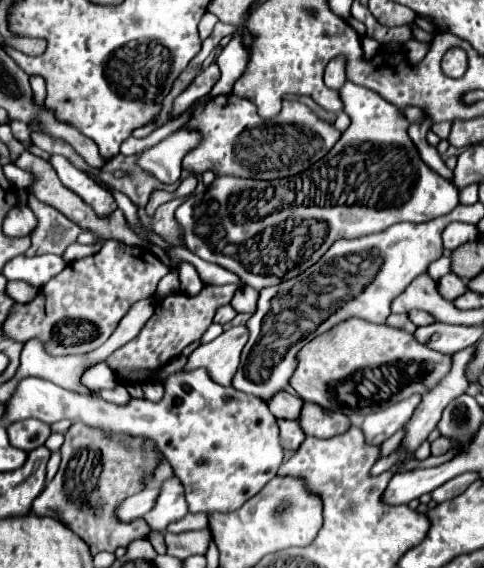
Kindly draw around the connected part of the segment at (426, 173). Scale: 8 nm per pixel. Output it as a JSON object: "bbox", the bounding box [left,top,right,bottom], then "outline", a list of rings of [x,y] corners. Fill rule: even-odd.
{"bbox":[175,80,459,290],"outline":[[[349,80],[339,94],[345,104],[345,114],[351,118],[351,126],[323,160],[297,176],[281,180],[217,176],[203,194],[191,194],[181,208],[175,210],[175,218],[183,228],[183,242],[193,254],[235,272],[243,284],[261,290],[301,274],[341,238],[361,238],[383,232],[397,222],[427,222],[433,216],[431,212],[445,214],[445,210],[453,210],[459,204],[459,190],[419,158],[417,148],[407,136],[409,122],[393,104],[383,100],[377,92],[355,86]],[[269,202],[279,202],[271,214],[265,210]]]}

